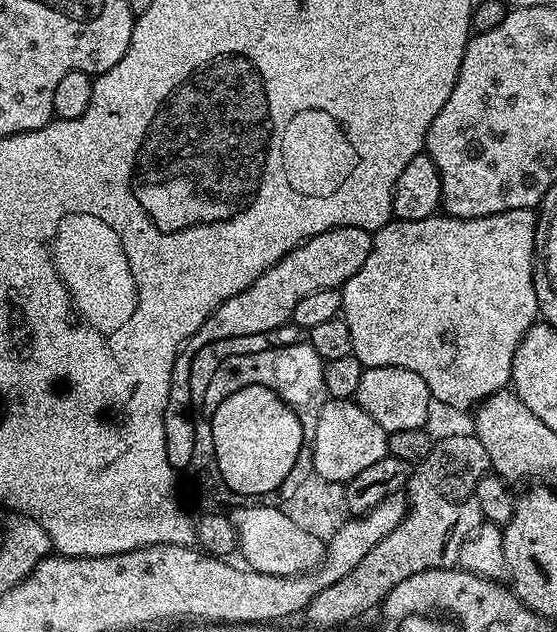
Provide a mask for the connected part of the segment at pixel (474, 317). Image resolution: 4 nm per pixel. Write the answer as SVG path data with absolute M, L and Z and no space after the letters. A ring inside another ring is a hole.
M517 209L504 211L496 215L484 215L476 219L460 219L449 215L435 215L428 219L415 221L391 220L389 225L374 233L372 251L368 259L364 259L364 267L343 283L341 316L348 323L348 331L352 331L352 355L367 369L372 367L404 367L408 371L416 371L424 383L428 383L428 391L435 402L451 405L454 409L466 409L477 406L488 395L499 393L511 384L510 372L512 359L520 339L535 324L539 316L538 300L534 290L534 232L538 230L538 219L534 209Z

